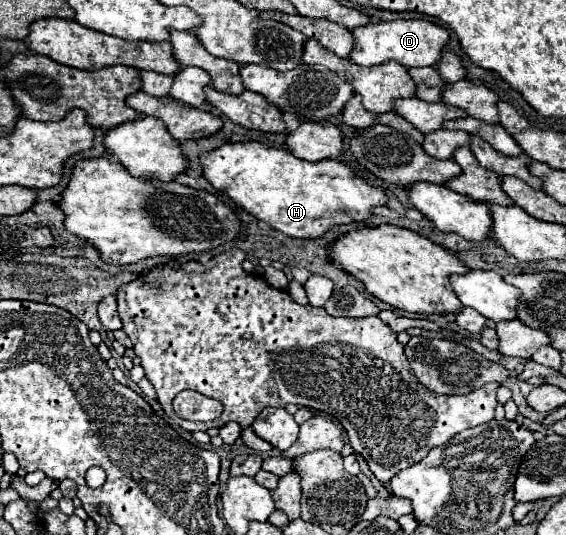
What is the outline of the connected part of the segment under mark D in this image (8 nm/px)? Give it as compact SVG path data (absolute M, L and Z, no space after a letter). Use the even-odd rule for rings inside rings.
M397 19L397 21L379 21L367 23L351 31L355 39L355 47L347 59L355 61L357 65L371 67L383 61L397 61L405 67L427 67L439 61L441 49L449 39L449 33L431 21L425 19Z

